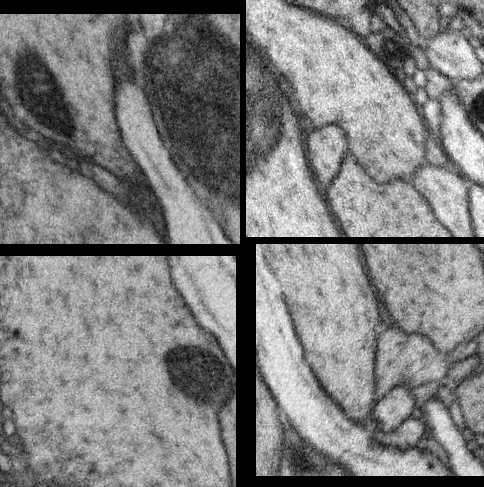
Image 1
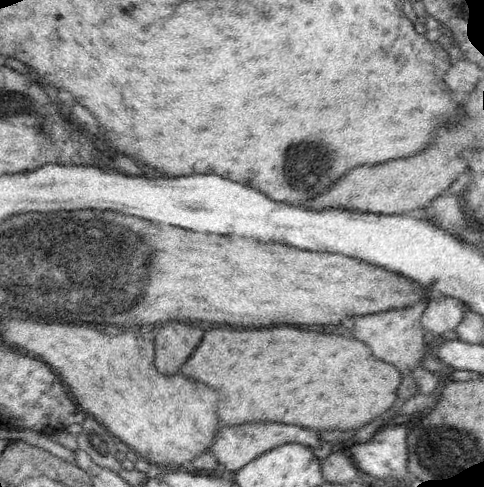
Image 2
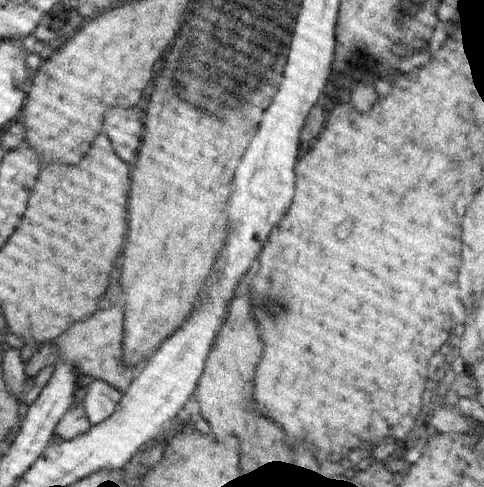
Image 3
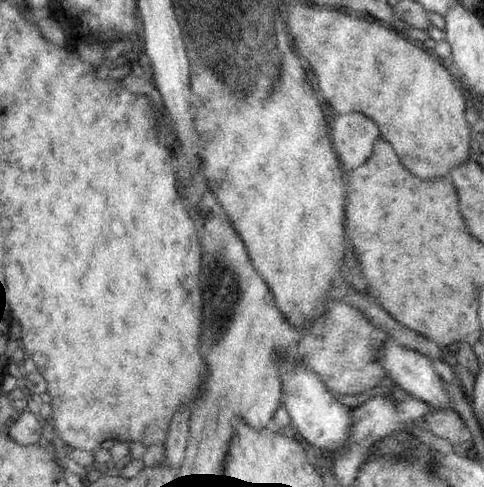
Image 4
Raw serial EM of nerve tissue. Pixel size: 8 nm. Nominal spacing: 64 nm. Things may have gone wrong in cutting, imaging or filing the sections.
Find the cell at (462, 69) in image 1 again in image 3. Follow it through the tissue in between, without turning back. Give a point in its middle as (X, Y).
(9, 22)

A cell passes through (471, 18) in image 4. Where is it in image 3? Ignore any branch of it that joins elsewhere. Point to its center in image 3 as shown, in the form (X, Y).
(3, 84)

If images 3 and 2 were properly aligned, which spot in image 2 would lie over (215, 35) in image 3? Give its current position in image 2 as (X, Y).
(72, 287)

